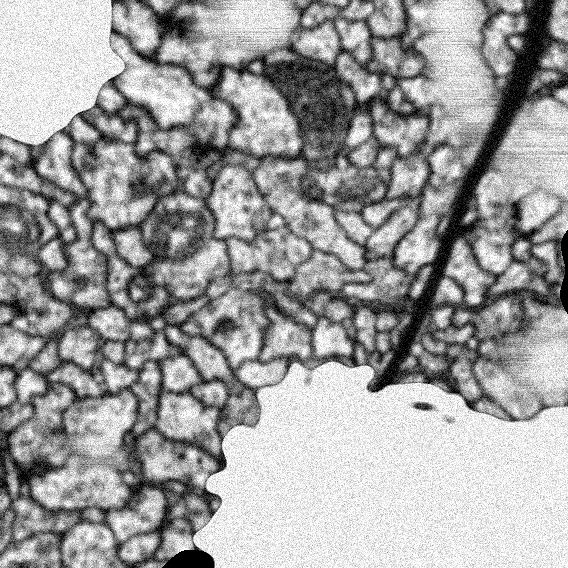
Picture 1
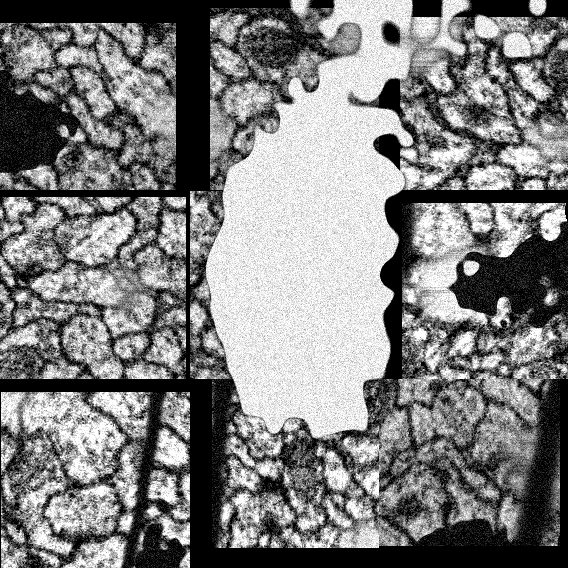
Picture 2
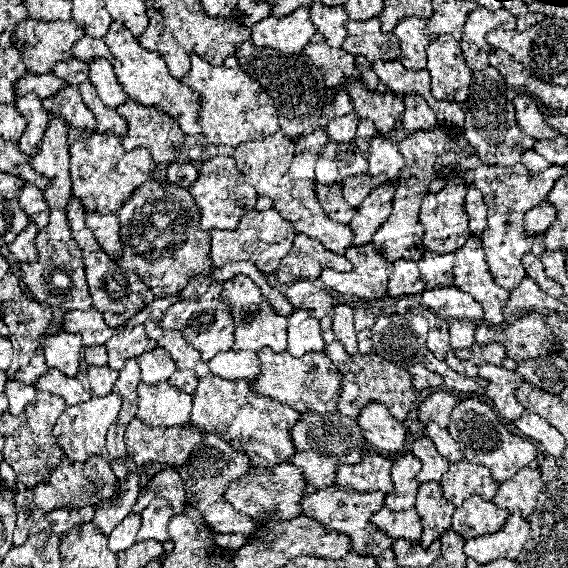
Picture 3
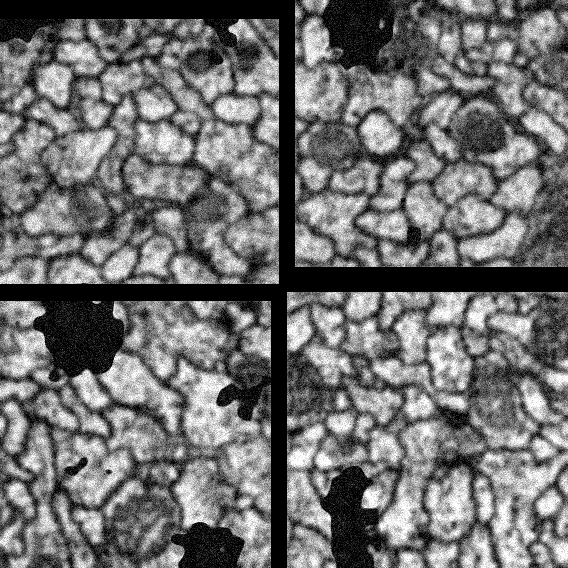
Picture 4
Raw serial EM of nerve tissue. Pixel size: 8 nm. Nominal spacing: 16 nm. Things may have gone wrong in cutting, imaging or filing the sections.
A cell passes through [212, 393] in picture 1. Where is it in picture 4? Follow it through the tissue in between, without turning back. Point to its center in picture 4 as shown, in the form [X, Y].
[189, 121]

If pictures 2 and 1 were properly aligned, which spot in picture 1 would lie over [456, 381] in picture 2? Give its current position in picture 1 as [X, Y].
[279, 227]

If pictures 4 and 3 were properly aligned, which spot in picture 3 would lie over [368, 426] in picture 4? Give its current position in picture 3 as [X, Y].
[368, 134]

